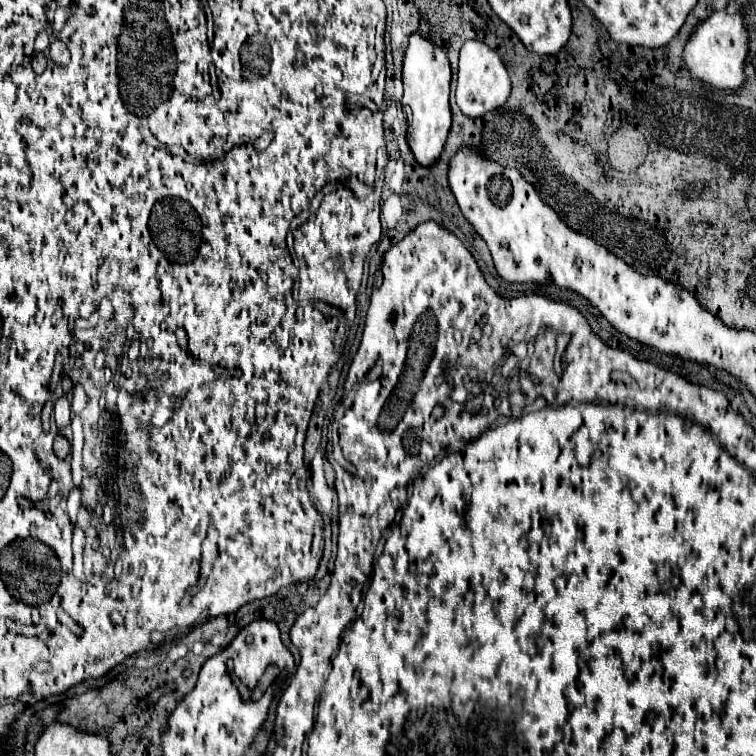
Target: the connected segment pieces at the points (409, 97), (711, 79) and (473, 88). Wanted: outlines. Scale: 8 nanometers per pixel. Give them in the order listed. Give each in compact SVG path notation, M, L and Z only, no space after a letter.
M411 35L403 59L403 113L407 117L407 143L421 167L431 167L439 161L451 129L449 109L449 83L451 67L439 47L421 35Z
M727 9L713 12L693 27L689 43L685 45L685 65L691 77L715 87L715 89L737 89L743 85L743 63L747 55L747 33L743 27L743 17L739 13L731 15Z
M468 40L461 47L459 57L459 79L457 79L457 105L467 117L483 117L489 111L495 111L503 107L509 99L511 87L509 87L509 75L505 71L503 61L499 55L493 53L493 49L482 40Z

